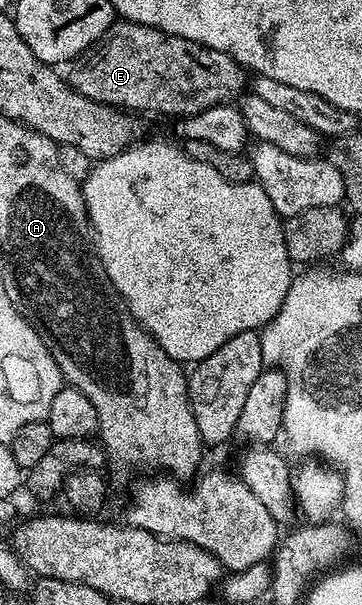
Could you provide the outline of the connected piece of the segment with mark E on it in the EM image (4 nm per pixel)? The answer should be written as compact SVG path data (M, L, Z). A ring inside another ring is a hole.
M130 20L112 24L104 38L72 61L69 70L70 72L67 72L69 85L79 94L95 102L112 104L114 108L122 110L136 110L138 113L162 112L165 116L173 116L172 118L194 116L216 104L236 101L247 88L246 69L234 62L232 56L191 42L187 38L172 36L158 28L136 24Z

